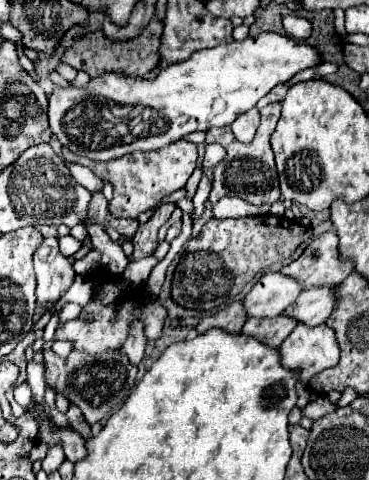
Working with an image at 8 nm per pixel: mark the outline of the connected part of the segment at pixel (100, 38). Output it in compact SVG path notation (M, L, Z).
M154 16L150 20L148 28L144 28L144 32L140 36L130 38L130 40L110 40L110 38L106 38L106 34L102 30L76 36L72 40L72 46L68 48L68 52L64 52L62 62L74 66L76 70L86 70L90 76L98 76L104 70L118 70L118 72L126 72L130 76L144 76L154 66L158 66L162 28L164 28L162 20L158 20Z

